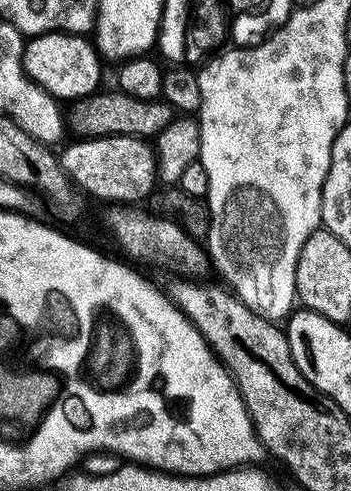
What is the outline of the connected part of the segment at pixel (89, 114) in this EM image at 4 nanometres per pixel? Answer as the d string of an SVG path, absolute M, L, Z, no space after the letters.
M114 91L114 93L98 92L94 96L85 97L78 100L72 106L73 110L68 110L67 121L77 132L76 136L81 139L92 139L94 137L143 137L146 139L155 139L159 135L163 135L163 131L167 131L167 127L171 127L175 120L175 110L167 104L163 99L156 101L148 101L147 99L135 99L131 95Z

